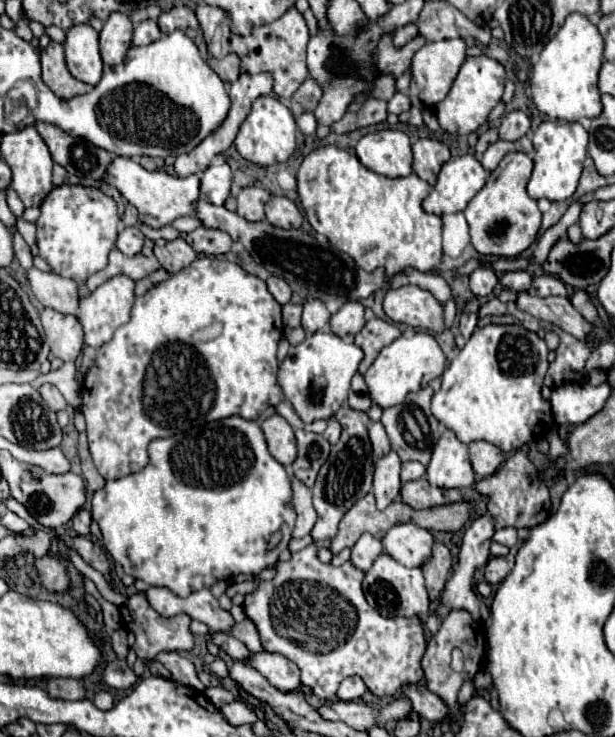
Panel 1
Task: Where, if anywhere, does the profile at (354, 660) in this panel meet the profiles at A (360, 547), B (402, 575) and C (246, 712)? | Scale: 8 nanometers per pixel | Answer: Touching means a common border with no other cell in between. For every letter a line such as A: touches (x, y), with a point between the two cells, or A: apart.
A: touches (356, 566)
B: touches (379, 612)
C: apart

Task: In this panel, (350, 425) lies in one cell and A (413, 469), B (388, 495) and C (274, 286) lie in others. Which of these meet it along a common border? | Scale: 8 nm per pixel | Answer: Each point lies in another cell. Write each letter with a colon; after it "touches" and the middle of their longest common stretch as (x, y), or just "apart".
A: apart
B: touches (372, 477)
C: apart

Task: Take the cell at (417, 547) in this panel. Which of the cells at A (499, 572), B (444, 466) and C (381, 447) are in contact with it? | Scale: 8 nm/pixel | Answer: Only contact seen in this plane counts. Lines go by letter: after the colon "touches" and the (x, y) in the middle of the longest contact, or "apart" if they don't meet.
A: apart
B: apart
C: apart

